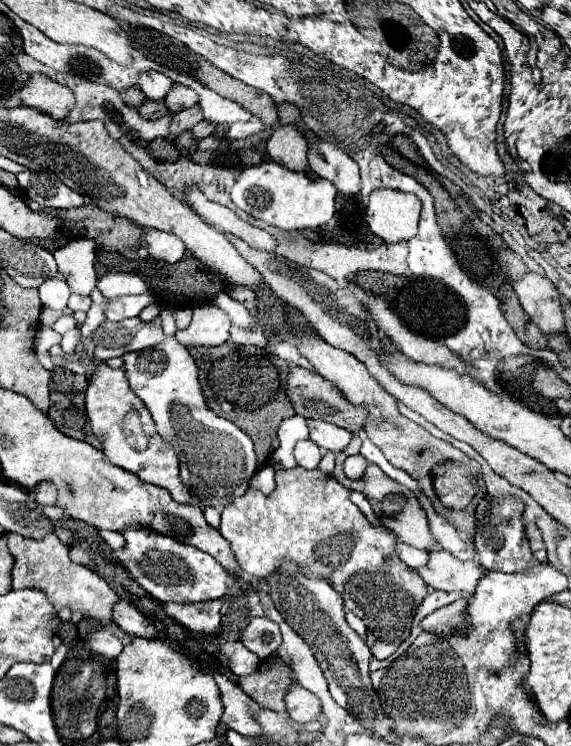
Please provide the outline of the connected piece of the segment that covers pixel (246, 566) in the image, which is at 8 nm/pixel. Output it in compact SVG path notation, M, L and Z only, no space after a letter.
M298 466L298 468L292 468L292 470L280 470L280 472L276 472L276 488L274 488L268 496L264 496L258 488L248 488L248 490L244 492L244 496L234 498L230 504L224 506L224 510L222 510L220 534L230 542L232 550L234 550L234 554L236 554L240 566L242 566L242 570L244 570L244 572L250 572L250 574L256 578L256 582L236 582L236 586L238 586L240 592L252 592L252 590L258 592L258 588L260 588L262 584L266 584L266 580L268 580L268 578L270 578L270 576L280 568L282 560L292 560L294 564L298 564L298 568L300 568L308 578L324 578L324 580L328 580L330 586L332 586L336 592L340 592L340 596L344 598L344 608L350 610L350 612L354 612L358 618L364 620L364 624L366 624L366 644L368 644L368 648L372 650L372 654L374 654L376 660L386 660L386 658L388 658L388 656L390 656L390 654L392 654L392 652L394 652L394 650L396 650L396 648L398 648L398 646L408 638L408 634L410 634L410 626L412 626L414 610L418 608L420 600L428 594L426 584L424 584L424 580L420 580L418 572L412 570L410 566L406 566L406 564L398 558L396 548L394 548L394 544L396 544L394 534L388 532L386 528L376 528L376 526L372 526L372 524L366 520L366 516L358 510L358 506L350 500L350 490L344 488L340 482L336 482L332 476L322 474L320 468L304 470L304 468Z

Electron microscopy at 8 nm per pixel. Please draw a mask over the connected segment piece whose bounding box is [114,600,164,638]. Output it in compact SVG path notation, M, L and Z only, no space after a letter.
M120 600L114 608L114 624L128 632L130 636L142 636L142 638L164 638L148 618L142 616L142 612L128 600Z

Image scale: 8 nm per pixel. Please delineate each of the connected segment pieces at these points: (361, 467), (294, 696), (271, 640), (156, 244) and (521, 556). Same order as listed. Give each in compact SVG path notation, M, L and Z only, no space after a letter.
M362 454L348 456L346 462L344 462L344 474L346 474L348 478L360 478L360 476L364 474L366 466L368 466L368 462L366 462L366 458L364 458Z
M292 682L292 686L288 688L284 702L286 702L286 712L294 722L300 722L300 724L314 722L316 716L320 714L318 698L296 682Z
M254 618L242 632L242 644L264 660L282 644L280 630L270 618Z
M142 228L140 244L148 250L148 256L154 260L162 260L168 264L174 264L182 258L184 254L184 242L176 238L174 234L162 232L162 230L152 230L152 228Z
M486 496L476 508L476 552L478 560L486 570L500 570L504 574L512 572L526 572L532 562L532 552L528 548L528 540L524 536L524 522L522 522L524 504L516 498L496 500Z

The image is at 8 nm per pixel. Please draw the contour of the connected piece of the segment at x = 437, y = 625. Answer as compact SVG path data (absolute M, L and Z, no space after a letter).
M460 598L448 606L434 610L432 614L428 614L420 622L420 626L424 632L430 632L430 634L456 634L458 630L464 630L468 624L466 608L468 608L466 598Z

